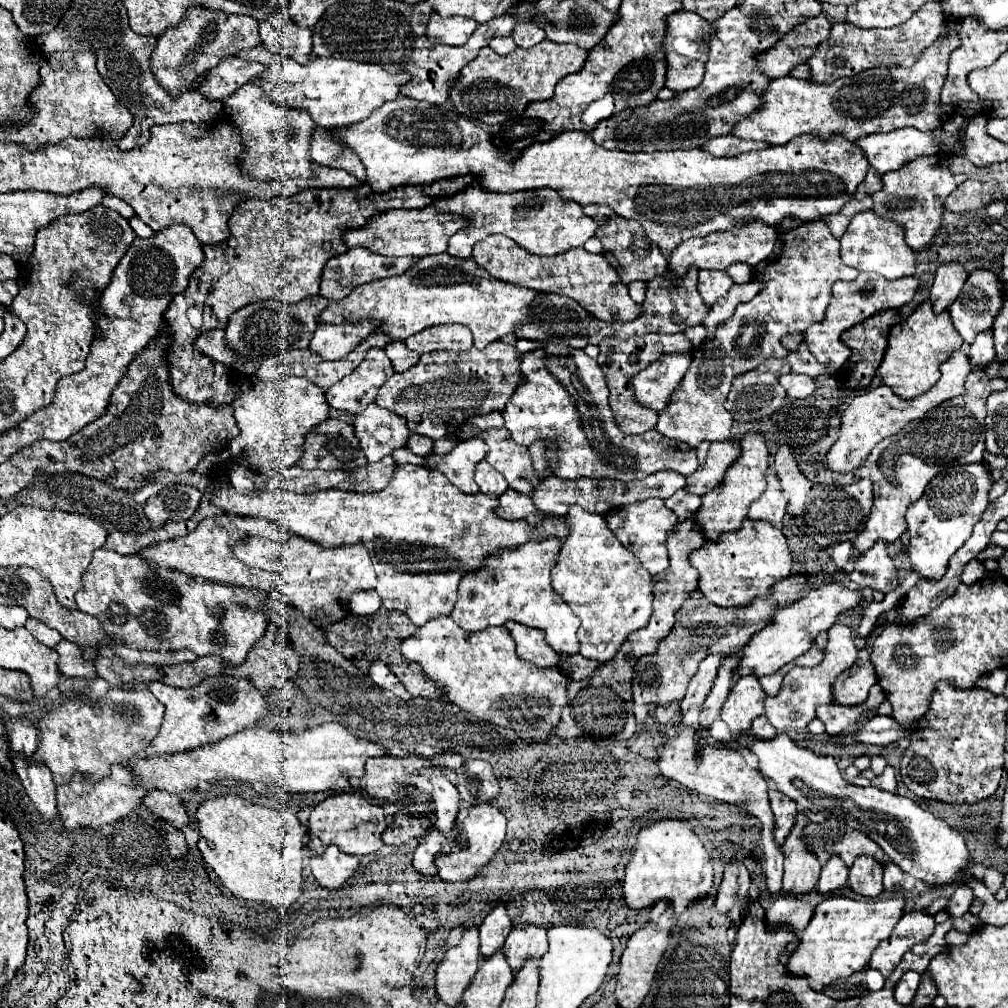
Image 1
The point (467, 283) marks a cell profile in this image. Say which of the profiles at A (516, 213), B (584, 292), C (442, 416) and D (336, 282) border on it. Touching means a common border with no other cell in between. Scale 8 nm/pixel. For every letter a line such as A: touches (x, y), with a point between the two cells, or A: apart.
A: touches (458, 257)
B: touches (503, 280)
C: touches (486, 345)
D: touches (375, 280)

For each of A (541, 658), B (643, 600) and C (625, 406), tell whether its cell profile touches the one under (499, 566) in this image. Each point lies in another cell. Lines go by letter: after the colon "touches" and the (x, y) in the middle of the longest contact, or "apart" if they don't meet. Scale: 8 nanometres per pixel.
A: touches (540, 630)
B: touches (564, 600)
C: apart

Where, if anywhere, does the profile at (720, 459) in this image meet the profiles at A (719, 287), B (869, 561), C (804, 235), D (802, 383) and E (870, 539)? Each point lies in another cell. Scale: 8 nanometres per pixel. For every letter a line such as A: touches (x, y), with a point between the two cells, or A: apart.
A: apart
B: apart
C: touches (719, 441)
D: apart
E: apart

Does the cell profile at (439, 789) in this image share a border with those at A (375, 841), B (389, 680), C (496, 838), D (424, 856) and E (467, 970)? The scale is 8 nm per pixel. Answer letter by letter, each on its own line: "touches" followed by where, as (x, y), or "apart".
A: apart
B: apart
C: touches (456, 819)
D: touches (440, 831)
E: apart

